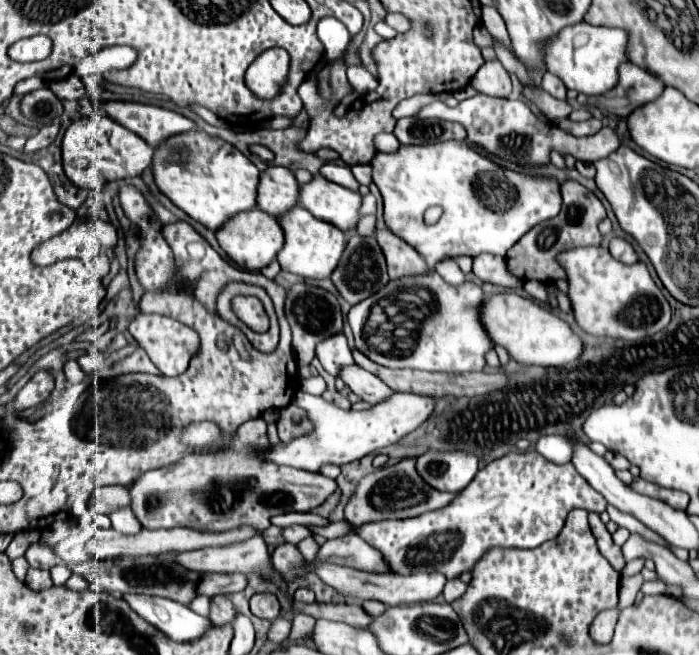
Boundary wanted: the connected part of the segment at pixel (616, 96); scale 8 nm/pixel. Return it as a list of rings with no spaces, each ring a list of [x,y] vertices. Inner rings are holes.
[[[621,64],[621,84],[607,92],[605,96],[589,98],[587,104],[595,104],[597,108],[611,112],[615,116],[629,116],[637,108],[655,102],[665,90],[665,82],[637,64]]]

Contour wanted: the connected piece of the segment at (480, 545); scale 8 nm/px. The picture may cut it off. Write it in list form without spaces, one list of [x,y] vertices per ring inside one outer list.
[[[509,452],[509,456],[493,460],[485,468],[481,468],[469,482],[469,486],[461,494],[457,494],[455,500],[445,508],[425,512],[407,520],[369,522],[361,526],[357,534],[361,534],[363,540],[383,554],[383,560],[393,574],[407,576],[417,572],[441,572],[447,580],[453,580],[463,572],[469,572],[477,564],[477,560],[481,560],[481,556],[489,552],[489,548],[537,548],[543,542],[557,538],[571,510],[583,508],[587,512],[601,514],[605,506],[607,500],[599,492],[595,492],[581,474],[577,474],[571,462],[559,466],[545,460],[539,452]]]

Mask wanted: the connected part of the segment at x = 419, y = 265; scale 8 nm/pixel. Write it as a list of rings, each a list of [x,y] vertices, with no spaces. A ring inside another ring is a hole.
[[[377,230],[377,242],[387,258],[389,278],[397,280],[403,276],[421,276],[433,272],[433,268],[425,262],[425,258],[409,246],[405,240],[395,236],[391,230]]]

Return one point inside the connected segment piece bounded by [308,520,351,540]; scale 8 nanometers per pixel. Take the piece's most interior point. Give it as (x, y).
(334, 529)

